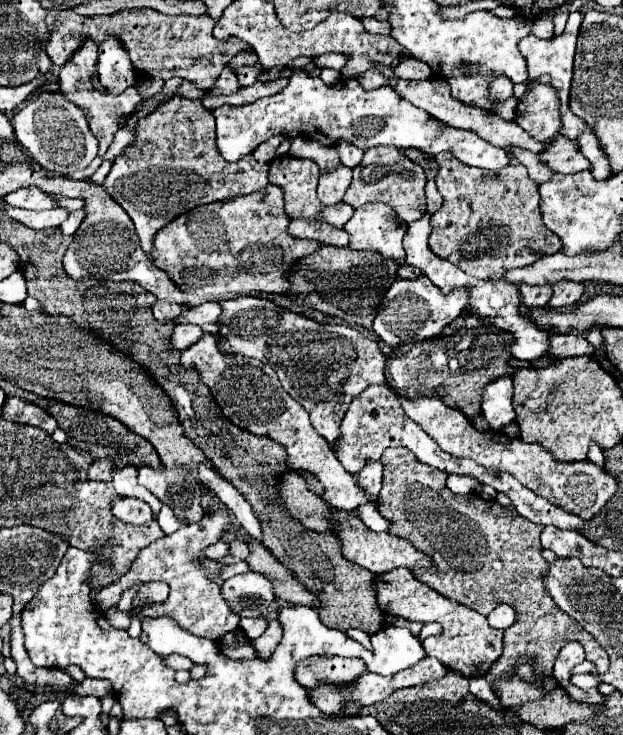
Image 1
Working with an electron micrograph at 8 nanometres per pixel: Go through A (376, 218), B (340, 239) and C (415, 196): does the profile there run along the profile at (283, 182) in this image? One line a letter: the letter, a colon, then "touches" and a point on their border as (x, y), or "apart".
A: touches (350, 218)
B: touches (318, 220)
C: touches (348, 204)

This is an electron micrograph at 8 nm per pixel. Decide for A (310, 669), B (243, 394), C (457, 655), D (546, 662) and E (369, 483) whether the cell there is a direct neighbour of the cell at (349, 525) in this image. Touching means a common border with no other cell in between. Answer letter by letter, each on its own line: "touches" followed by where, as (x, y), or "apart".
A: apart
B: touches (343, 509)
C: touches (393, 568)
D: touches (416, 549)
E: apart

